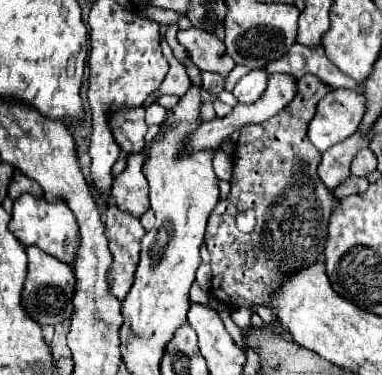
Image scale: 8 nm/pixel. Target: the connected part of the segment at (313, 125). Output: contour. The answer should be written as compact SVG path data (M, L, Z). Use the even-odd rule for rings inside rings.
M354 89L330 91L316 109L314 119L308 125L308 137L312 145L324 153L332 145L350 137L366 113L366 95Z

